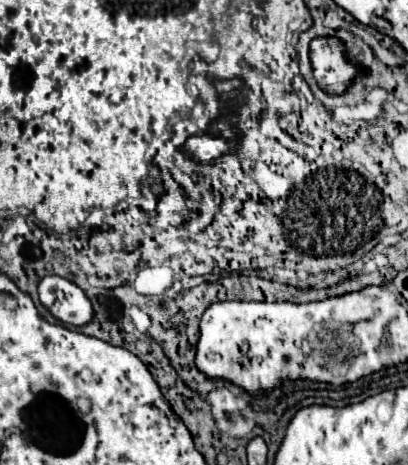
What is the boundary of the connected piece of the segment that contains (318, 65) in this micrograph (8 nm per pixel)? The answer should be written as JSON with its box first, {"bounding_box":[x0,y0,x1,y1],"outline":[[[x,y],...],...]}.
{"bounding_box":[310,38,366,96],"outline":[[[314,38],[310,42],[310,62],[318,86],[332,96],[344,94],[354,78],[366,72],[364,66],[354,66],[346,58],[346,42],[340,38]]]}

